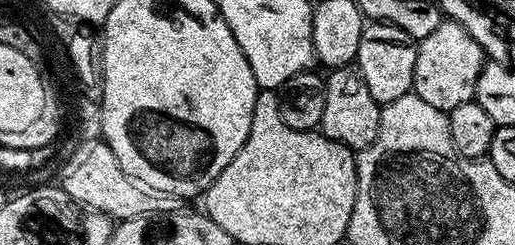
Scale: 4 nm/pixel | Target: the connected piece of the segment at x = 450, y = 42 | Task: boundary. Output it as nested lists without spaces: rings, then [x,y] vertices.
[[[445,21],[429,33],[429,37],[418,40],[417,65],[415,66],[415,86],[413,94],[421,97],[433,109],[449,113],[457,105],[472,102],[477,89],[477,77],[485,62],[483,47],[469,37],[469,33],[459,23]]]

